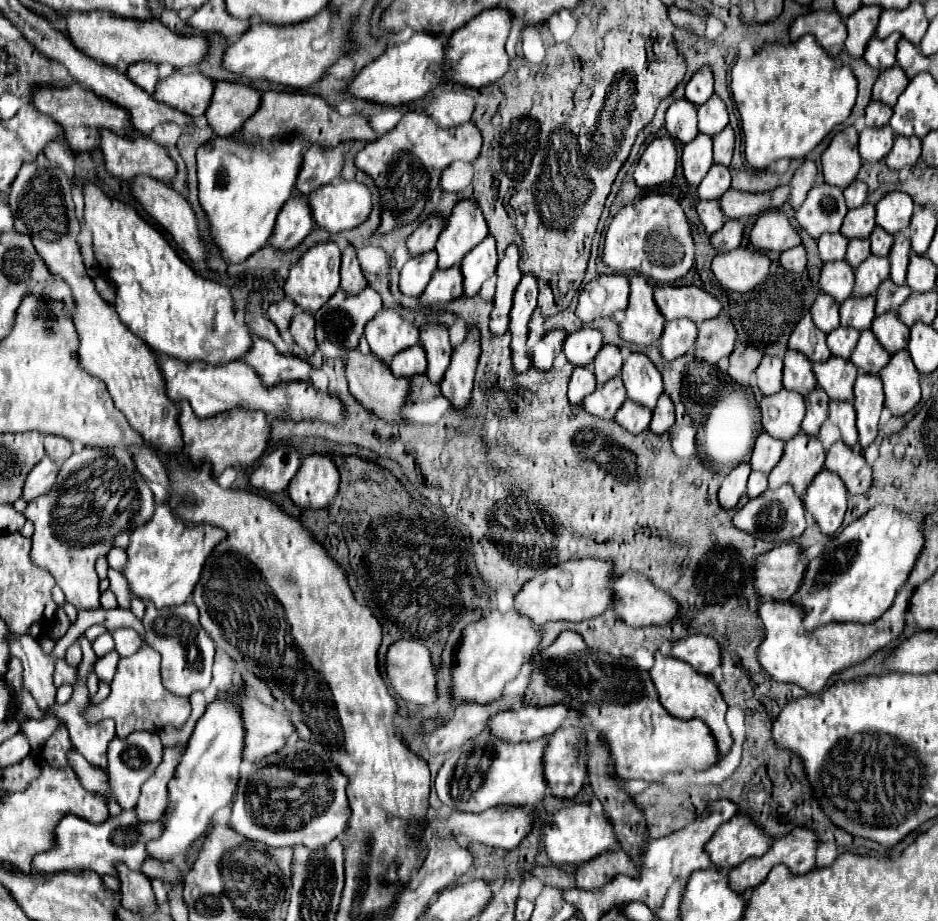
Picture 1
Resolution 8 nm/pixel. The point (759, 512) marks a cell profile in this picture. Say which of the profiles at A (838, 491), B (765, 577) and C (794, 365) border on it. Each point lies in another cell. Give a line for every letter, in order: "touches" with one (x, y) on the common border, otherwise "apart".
A: touches (804, 504)
B: touches (784, 541)
C: apart

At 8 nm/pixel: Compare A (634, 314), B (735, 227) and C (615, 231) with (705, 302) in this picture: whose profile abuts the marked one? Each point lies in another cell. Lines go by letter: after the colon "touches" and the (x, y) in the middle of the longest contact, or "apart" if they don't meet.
A: touches (656, 303)
B: apart
C: touches (663, 283)

